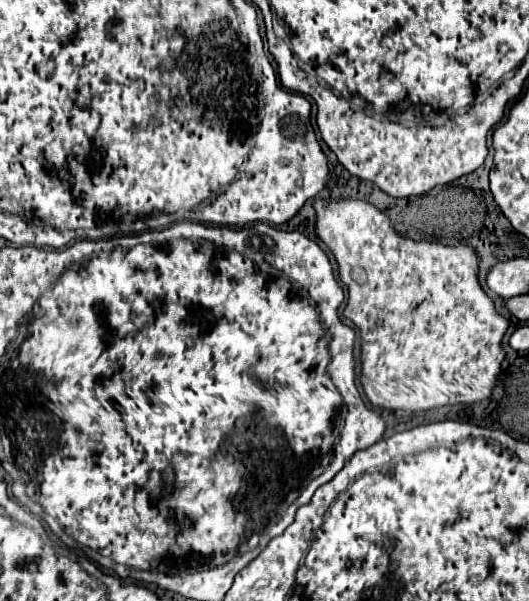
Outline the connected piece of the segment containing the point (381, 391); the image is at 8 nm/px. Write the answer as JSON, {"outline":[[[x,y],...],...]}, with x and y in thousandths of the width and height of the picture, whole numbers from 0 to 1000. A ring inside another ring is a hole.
{"outline":[[[599,333],[595,349],[595,383],[629,416],[641,439],[641,459],[660,476],[652,526],[682,556],[682,639],[701,672],[732,682],[792,686],[849,672],[894,672],[921,662],[947,616],[947,599],[955,596],[947,562],[962,536],[936,519],[932,499],[902,469],[902,426],[894,413],[758,396],[739,379],[735,363],[686,333]]]}

